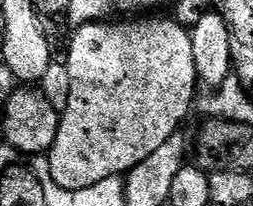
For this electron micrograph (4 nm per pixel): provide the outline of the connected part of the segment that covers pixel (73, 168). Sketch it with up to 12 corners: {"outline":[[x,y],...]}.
{"outline":[[172,18],[90,22],[48,151],[69,190],[129,174],[200,83]]}

